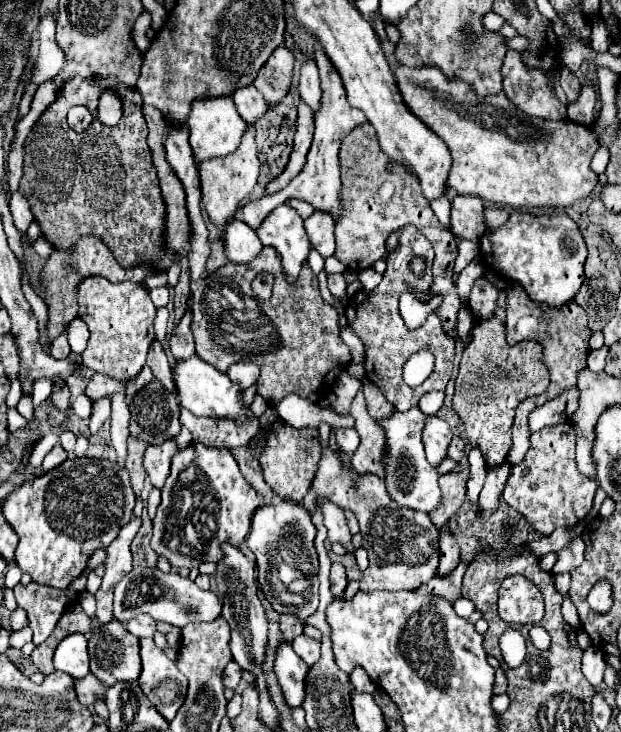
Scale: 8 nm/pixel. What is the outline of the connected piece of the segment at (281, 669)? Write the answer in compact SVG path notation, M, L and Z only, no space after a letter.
M282 643L276 653L276 675L284 691L284 699L290 707L300 707L304 701L304 679L308 675L308 665L298 659L290 643Z

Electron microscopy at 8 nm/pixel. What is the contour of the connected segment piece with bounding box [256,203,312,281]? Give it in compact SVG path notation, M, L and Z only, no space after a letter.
M282 203L264 219L264 223L260 223L260 227L256 227L256 235L264 247L274 247L278 251L286 279L296 281L312 249L302 217L290 205Z

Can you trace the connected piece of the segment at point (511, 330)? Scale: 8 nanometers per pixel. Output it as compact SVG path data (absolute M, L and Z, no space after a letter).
M520 285L508 287L508 291L506 291L506 339L508 339L508 345L514 345L514 343L520 343L526 339L538 341L542 345L542 355L544 355L542 363L546 365L546 369L550 373L548 389L542 395L526 399L524 403L520 403L516 407L514 425L512 425L512 449L508 455L510 465L520 463L530 447L530 431L528 431L528 423L526 423L528 411L544 405L546 401L560 395L564 389L576 385L576 373L586 367L590 335L592 335L592 331L588 329L586 311L580 305L576 305L574 301L566 303L560 309L550 309L548 305L540 305L540 303L530 301L526 291Z

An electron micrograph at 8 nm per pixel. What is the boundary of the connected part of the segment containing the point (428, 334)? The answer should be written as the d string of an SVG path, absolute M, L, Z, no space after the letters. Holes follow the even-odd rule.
M402 227L398 229L398 245L388 257L388 267L384 271L382 283L372 289L372 291L360 291L354 295L354 301L346 307L346 317L350 327L356 331L356 335L362 339L366 347L366 357L364 357L364 369L366 377L378 385L378 389L384 393L384 397L394 405L396 411L408 411L412 407L418 407L418 399L428 393L428 391L442 391L452 375L452 361L454 361L454 351L456 343L442 331L440 319L436 313L430 313L426 317L426 325L418 329L408 329L400 317L398 311L398 297L400 293L409 292L413 294L427 294L433 283L432 260L434 259L434 249L430 241L416 229L416 227ZM414 257L424 257L426 259L426 269L422 279L416 279L410 269L410 261ZM418 349L428 349L436 357L436 369L434 373L416 389L408 389L408 385L402 379L402 367L408 361L412 353Z

